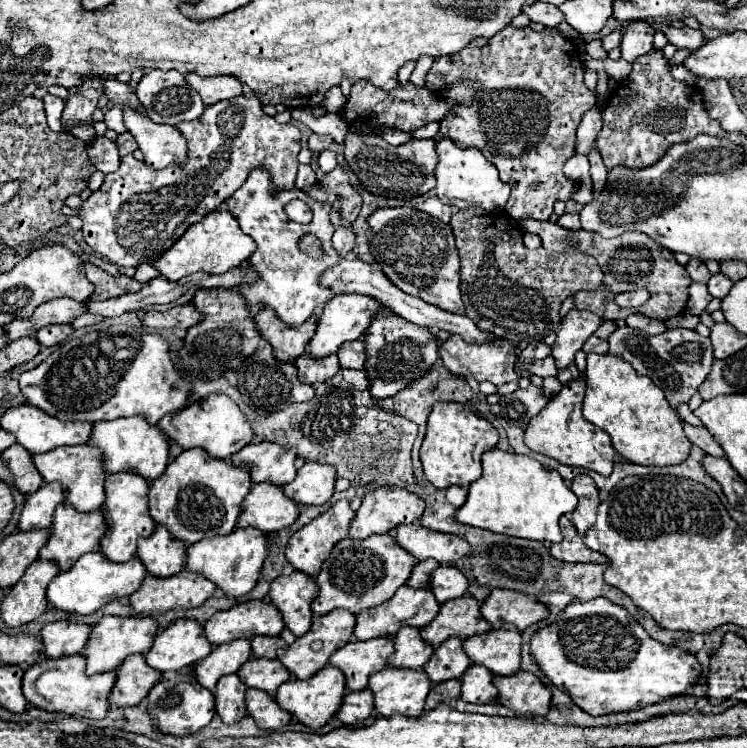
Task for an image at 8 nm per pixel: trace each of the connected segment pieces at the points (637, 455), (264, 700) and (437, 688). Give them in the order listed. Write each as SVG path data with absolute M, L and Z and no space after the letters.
M591 353L591 355L587 355L585 381L587 381L587 389L585 389L585 399L583 399L583 417L587 421L591 421L593 425L601 427L605 433L609 433L615 451L619 455L623 455L627 461L637 463L637 465L663 467L663 465L679 465L689 457L691 443L683 433L681 419L671 409L667 399L663 397L663 391L659 387L655 387L649 377L637 375L635 369L627 361L623 361L615 355Z
M247 689L247 711L255 719L255 725L263 731L277 731L291 721L291 713L283 711L275 697L259 689Z
M449 679L449 681L443 681L443 683L433 685L431 693L427 695L427 707L433 709L439 703L455 705L455 701L459 699L459 687L461 687L461 681L459 679Z

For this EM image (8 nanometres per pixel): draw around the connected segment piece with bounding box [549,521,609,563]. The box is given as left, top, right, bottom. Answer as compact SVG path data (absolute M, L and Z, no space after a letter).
M571 523L561 525L563 531L563 541L553 545L549 551L555 559L567 561L567 563L609 563L609 559L597 551L591 551L583 537L573 529Z

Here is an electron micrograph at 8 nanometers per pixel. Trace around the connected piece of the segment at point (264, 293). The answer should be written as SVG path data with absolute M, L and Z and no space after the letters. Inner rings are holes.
M251 169L247 181L229 197L229 201L223 203L223 209L233 213L237 217L243 233L253 237L253 241L257 243L257 249L247 259L247 265L241 265L241 269L255 271L257 281L249 283L249 285L241 285L237 289L237 293L245 297L247 307L255 307L255 305L269 307L277 313L279 319L283 319L285 325L299 327L309 317L317 315L321 311L321 307L335 297L335 291L331 287L321 285L321 277L323 277L325 269L329 269L341 261L339 253L335 253L335 247L331 243L331 237L335 231L333 223L329 221L331 205L319 203L313 197L307 197L307 193L303 193L299 189L283 189L283 191L271 189L271 179L267 177L267 169ZM291 199L301 199L311 207L311 211L313 211L311 223L301 225L287 217L285 205ZM305 233L313 233L321 239L325 257L311 259L299 251L297 243L299 243L301 235L305 235Z

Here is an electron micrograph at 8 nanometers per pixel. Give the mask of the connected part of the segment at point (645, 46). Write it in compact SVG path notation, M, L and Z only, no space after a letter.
M635 21L625 27L621 41L621 57L633 63L643 53L653 51L653 33L655 29L647 21Z

